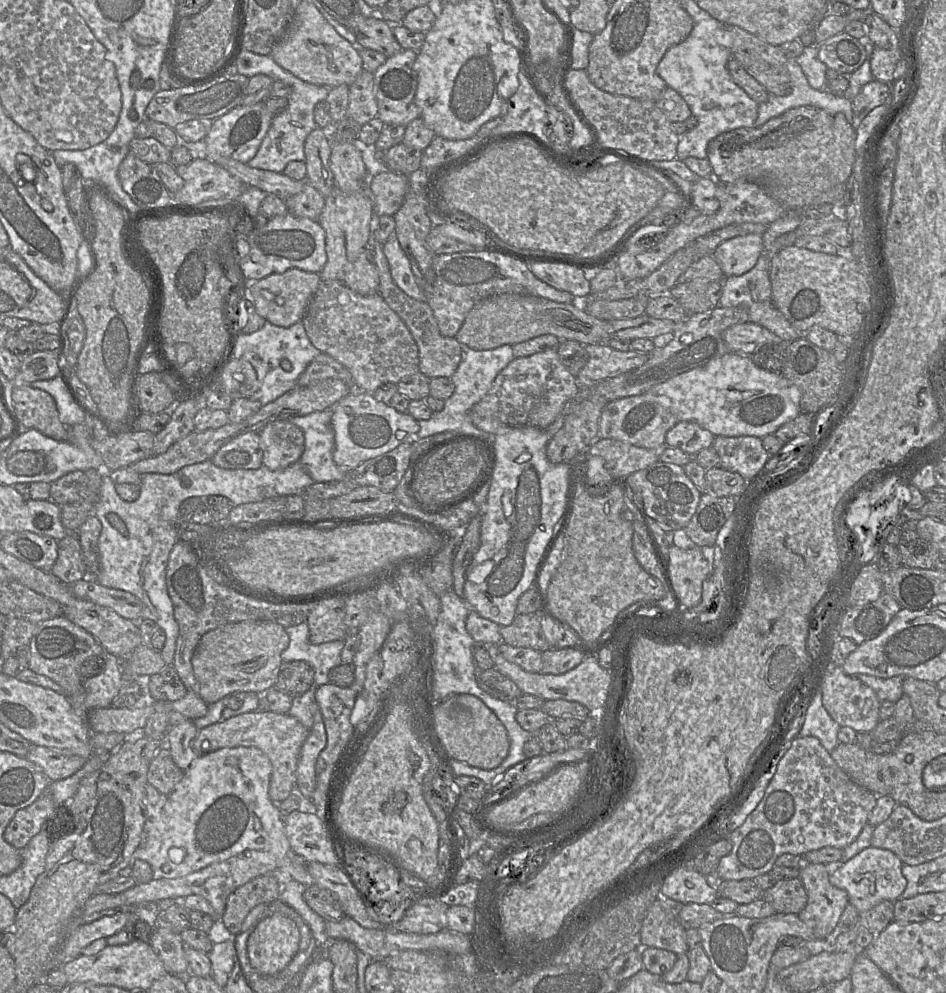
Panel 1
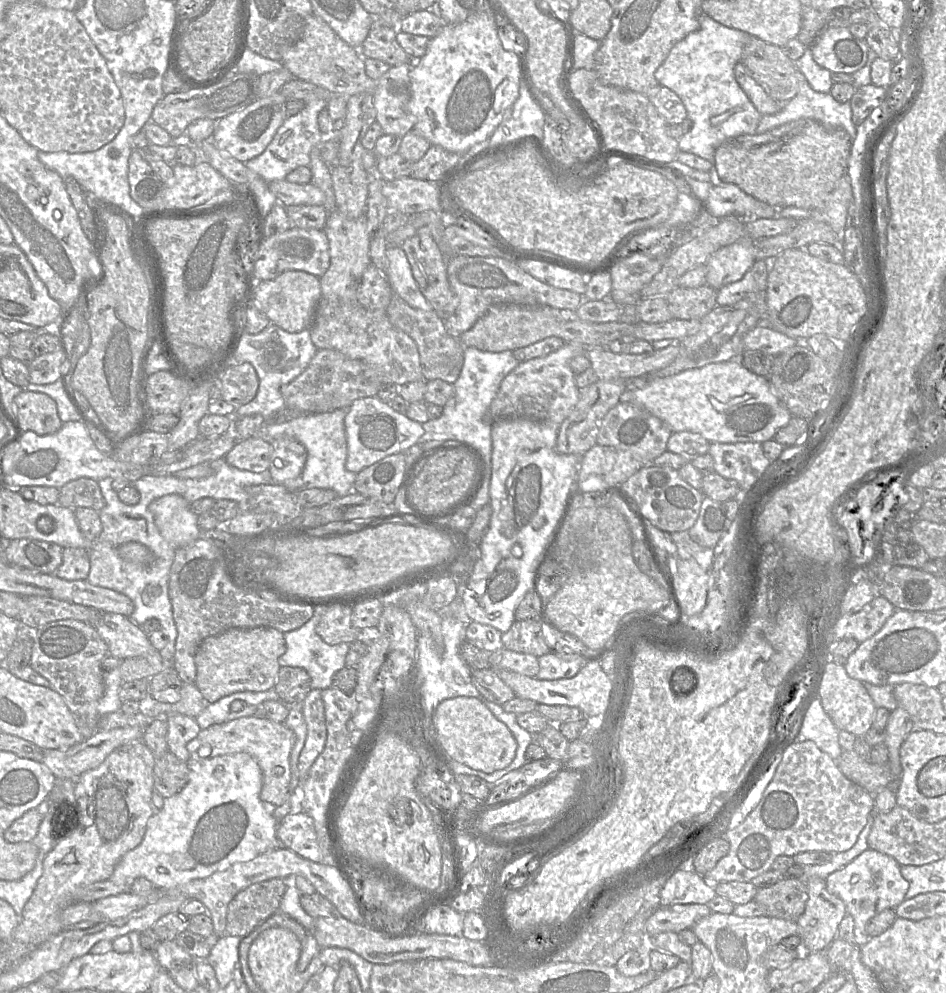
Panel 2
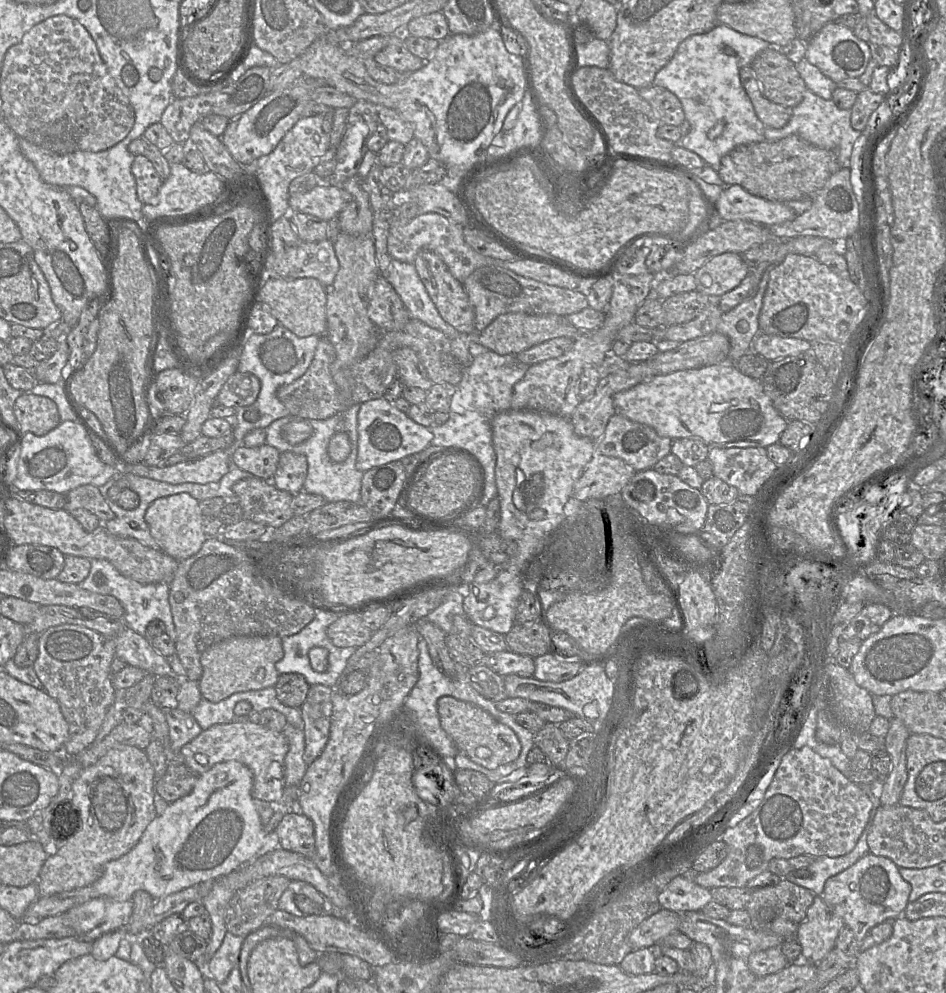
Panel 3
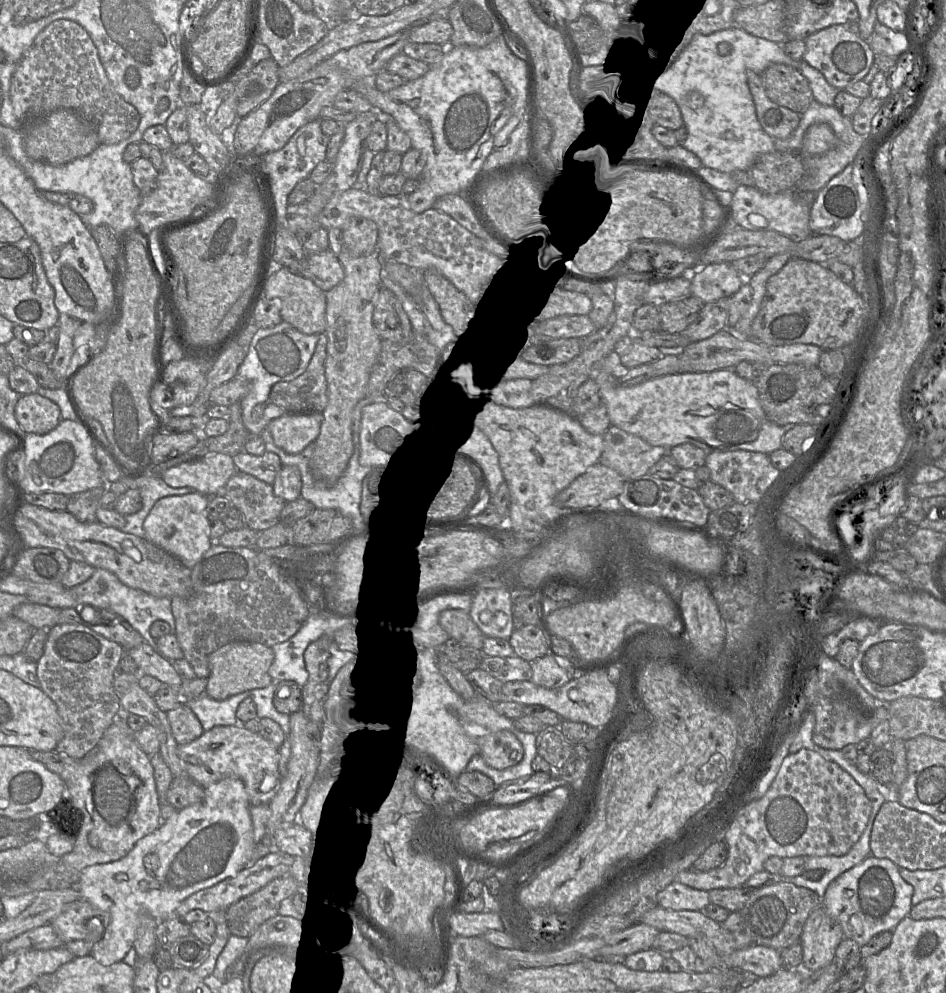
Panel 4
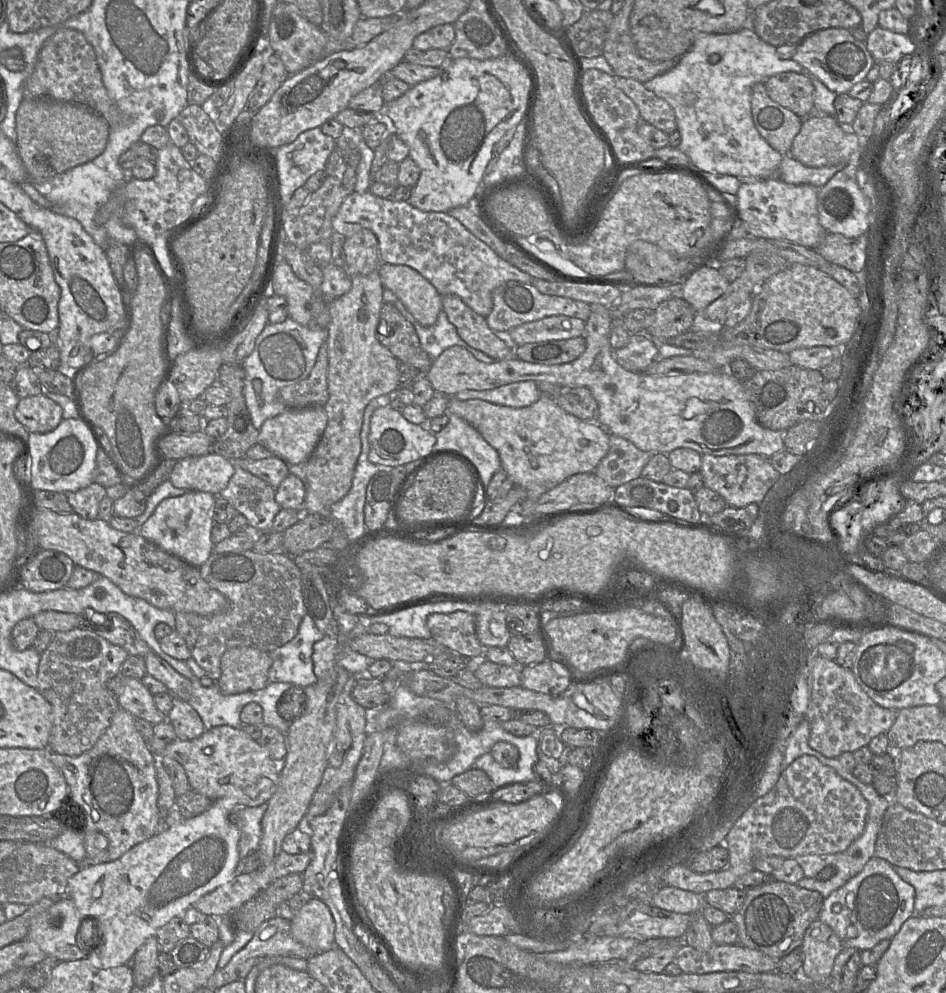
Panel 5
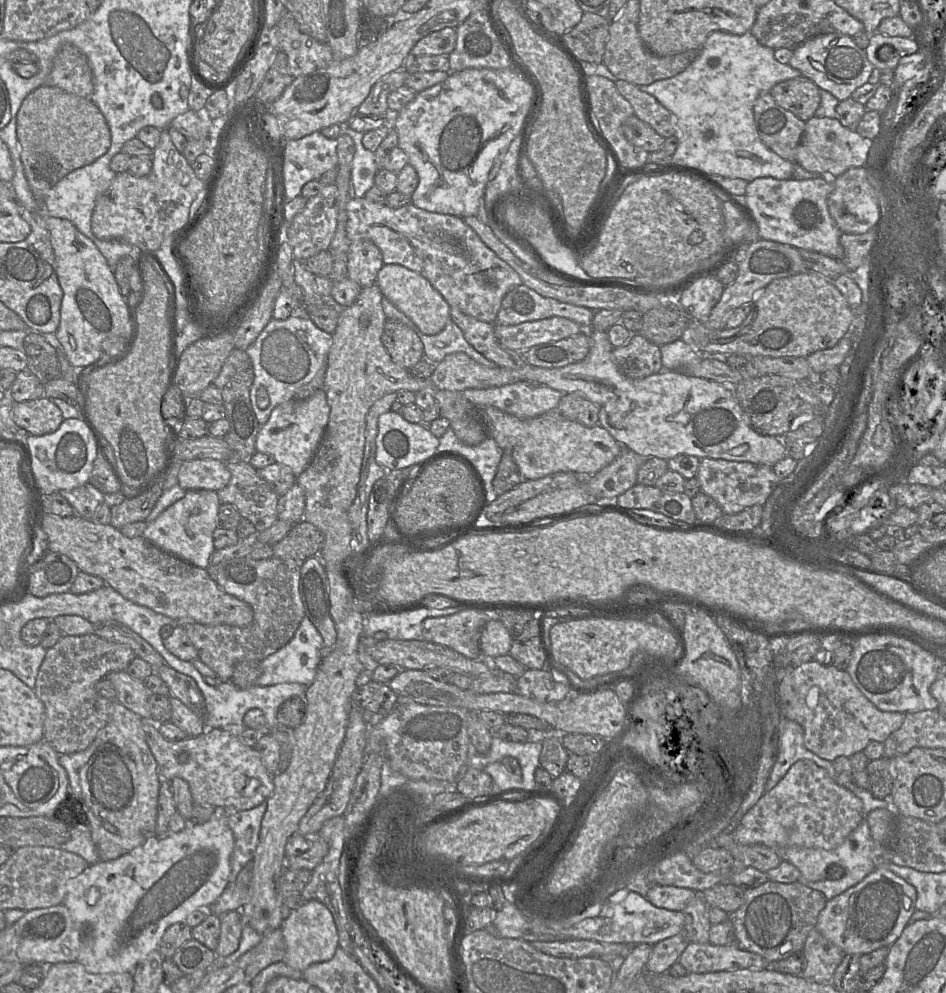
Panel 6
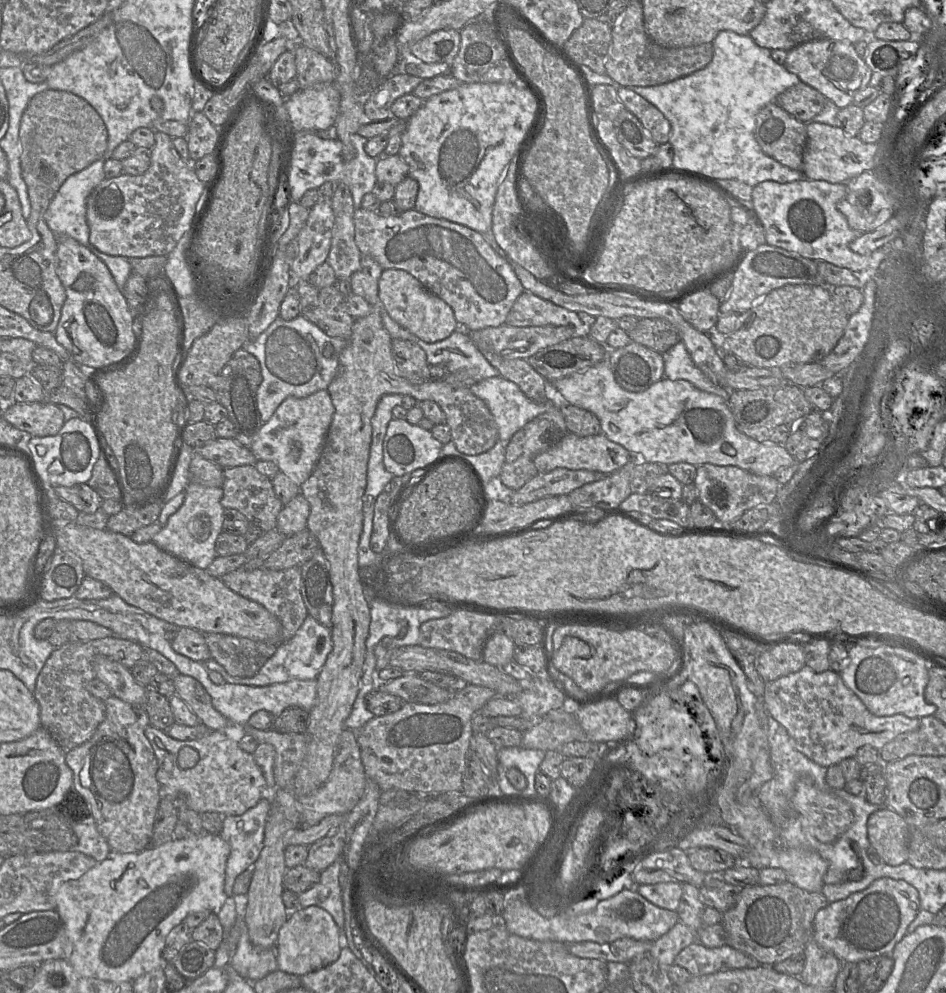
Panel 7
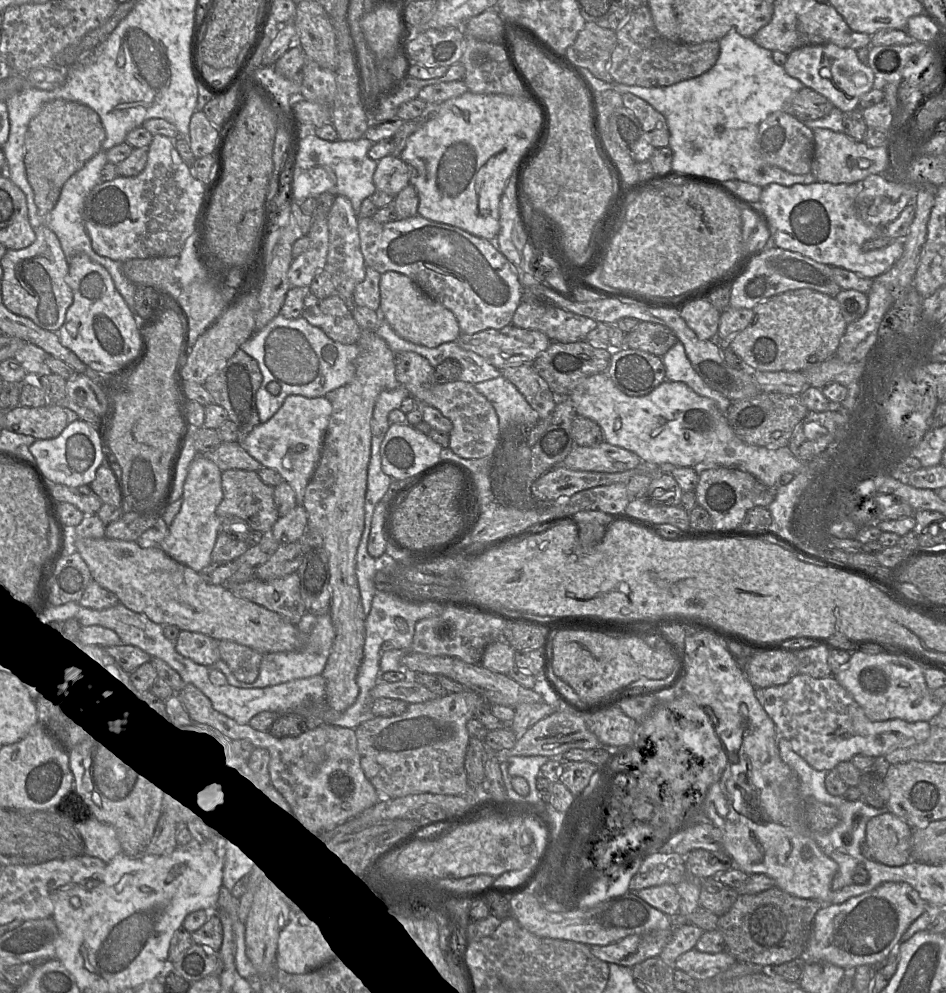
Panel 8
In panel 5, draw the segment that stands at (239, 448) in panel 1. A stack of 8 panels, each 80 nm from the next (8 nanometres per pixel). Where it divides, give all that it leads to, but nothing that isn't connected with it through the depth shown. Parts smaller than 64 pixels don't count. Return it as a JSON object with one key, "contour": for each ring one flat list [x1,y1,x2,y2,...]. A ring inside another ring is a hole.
{"contour":[[246,456,233,462,251,474,261,478,274,489,277,489,290,474,287,463,277,456,262,460,252,460]]}

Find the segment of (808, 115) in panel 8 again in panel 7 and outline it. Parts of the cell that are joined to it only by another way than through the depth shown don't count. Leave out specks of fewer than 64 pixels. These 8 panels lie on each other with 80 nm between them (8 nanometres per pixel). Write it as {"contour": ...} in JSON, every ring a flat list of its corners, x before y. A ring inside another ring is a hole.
{"contour":[[800,81,783,91,775,102,797,120,810,123,823,110,826,100,817,89]]}

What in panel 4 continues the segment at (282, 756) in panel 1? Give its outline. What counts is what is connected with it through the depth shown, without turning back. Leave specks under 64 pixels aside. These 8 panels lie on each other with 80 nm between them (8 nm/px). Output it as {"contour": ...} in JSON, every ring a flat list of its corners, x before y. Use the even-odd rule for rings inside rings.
{"contour":[[240,723,230,726,215,726,192,742,178,745,177,753,184,764,186,774,206,788,228,777,243,781,250,805,269,803,281,784,279,749,259,733,251,732]]}

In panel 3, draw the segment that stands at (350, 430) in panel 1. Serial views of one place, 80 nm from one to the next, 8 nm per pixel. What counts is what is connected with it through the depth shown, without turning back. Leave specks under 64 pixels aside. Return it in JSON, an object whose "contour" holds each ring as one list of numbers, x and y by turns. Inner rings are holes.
{"contour":[[383,397,361,403,357,431,356,468,361,472,418,453,428,447,433,440,433,434,429,428,413,421]]}

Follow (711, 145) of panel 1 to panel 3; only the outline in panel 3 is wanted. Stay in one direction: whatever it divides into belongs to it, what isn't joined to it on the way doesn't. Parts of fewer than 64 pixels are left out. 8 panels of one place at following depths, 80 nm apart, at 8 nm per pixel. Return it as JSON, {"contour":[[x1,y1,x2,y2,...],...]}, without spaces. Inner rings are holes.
{"contour":[[792,134,775,141,764,140,737,146,721,158,718,174,724,184,740,185,749,193,770,201,788,202,812,198,813,203,814,195,840,168,835,152,816,147,804,141,798,135]]}

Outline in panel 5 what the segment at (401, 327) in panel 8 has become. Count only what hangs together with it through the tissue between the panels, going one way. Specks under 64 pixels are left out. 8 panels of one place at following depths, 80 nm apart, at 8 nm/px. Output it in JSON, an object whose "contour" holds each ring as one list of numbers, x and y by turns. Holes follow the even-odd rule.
{"contour":[[381,263,378,272,384,288,391,290,421,325,436,323,443,303,431,282,406,265]]}

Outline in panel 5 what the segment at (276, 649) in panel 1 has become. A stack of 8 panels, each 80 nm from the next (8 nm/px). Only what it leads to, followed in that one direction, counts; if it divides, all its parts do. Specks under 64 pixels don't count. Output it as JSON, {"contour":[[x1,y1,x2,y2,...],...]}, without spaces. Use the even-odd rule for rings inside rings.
{"contour":[[254,647,229,649,221,657,221,676,215,683,224,695,263,689,269,684,271,664,270,652]]}

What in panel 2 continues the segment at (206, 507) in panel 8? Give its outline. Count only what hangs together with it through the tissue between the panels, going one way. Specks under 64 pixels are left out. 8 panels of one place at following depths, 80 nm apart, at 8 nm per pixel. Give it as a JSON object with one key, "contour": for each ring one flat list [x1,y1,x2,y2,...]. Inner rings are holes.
{"contour":[[169,494,149,505,161,536,175,550,188,546,201,537,198,515,191,510,191,503,178,494]]}

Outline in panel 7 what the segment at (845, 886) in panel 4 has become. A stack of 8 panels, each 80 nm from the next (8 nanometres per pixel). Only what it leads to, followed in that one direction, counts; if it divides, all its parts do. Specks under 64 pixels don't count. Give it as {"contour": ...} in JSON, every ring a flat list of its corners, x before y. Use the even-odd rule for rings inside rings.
{"contour":[[879,878,866,889,847,898,827,904,814,918,813,939,823,949,833,953,841,962,858,963,861,960,890,954,907,934,908,926,920,911,918,891,904,880]]}

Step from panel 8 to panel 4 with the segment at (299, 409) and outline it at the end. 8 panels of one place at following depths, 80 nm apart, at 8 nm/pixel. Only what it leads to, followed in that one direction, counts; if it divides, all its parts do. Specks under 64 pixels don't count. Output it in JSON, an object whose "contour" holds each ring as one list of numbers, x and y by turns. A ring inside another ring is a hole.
{"contour":[[322,412,286,413,267,428,276,446,289,454,299,454,318,438,323,419]]}

